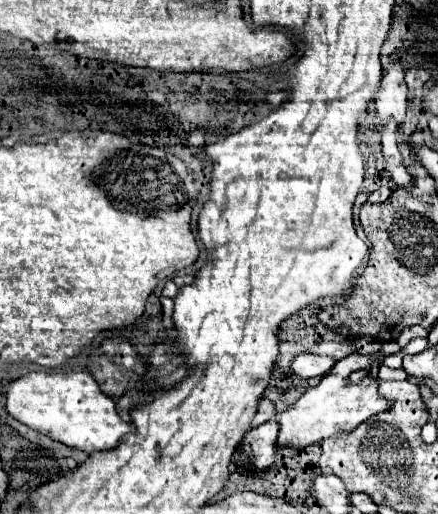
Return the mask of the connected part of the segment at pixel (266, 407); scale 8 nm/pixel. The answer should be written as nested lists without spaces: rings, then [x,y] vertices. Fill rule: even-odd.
[[[262,399],[260,405],[258,405],[258,411],[256,411],[256,415],[254,415],[254,421],[250,423],[250,427],[258,427],[258,425],[270,421],[270,419],[274,419],[274,407],[272,407],[270,401],[264,401],[264,399]]]

